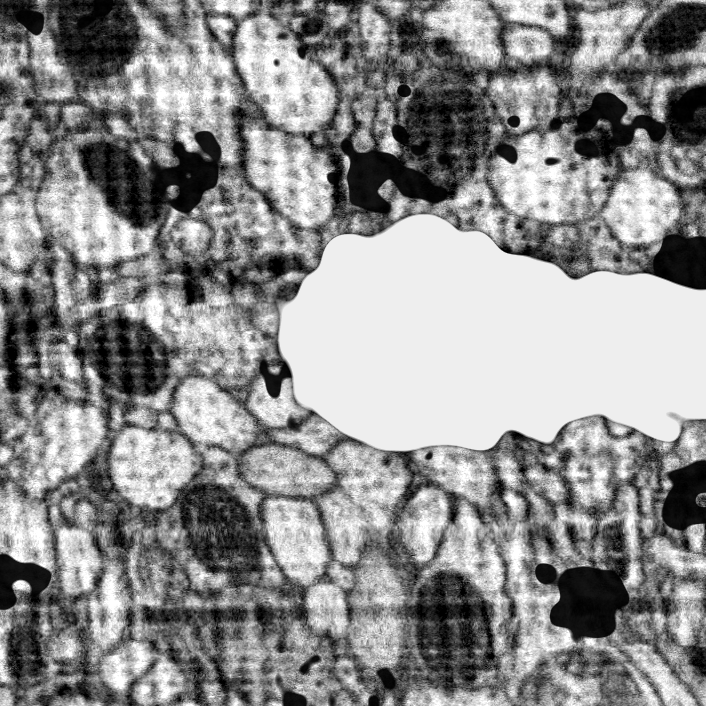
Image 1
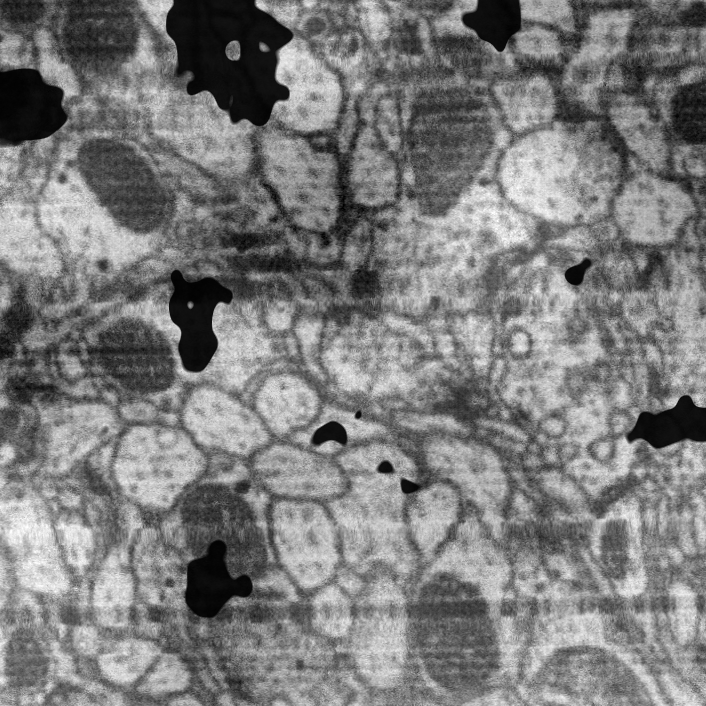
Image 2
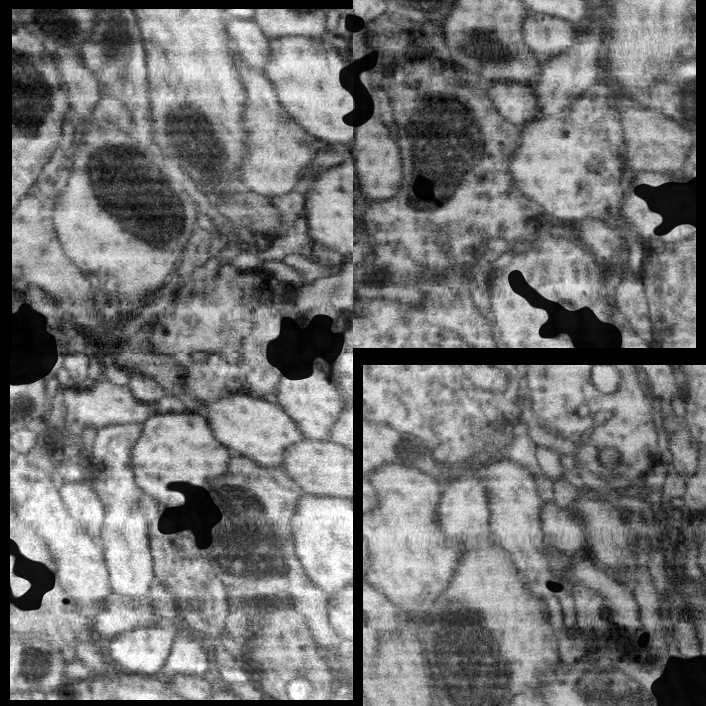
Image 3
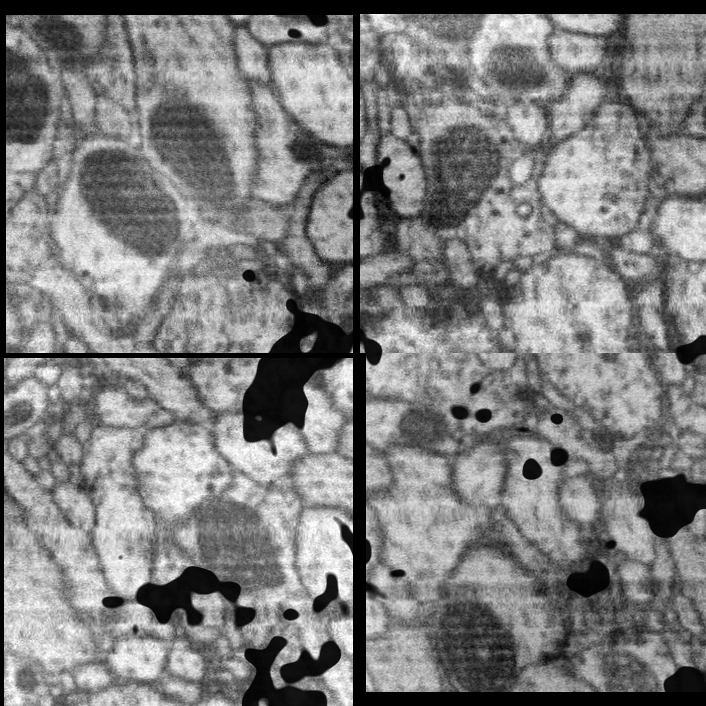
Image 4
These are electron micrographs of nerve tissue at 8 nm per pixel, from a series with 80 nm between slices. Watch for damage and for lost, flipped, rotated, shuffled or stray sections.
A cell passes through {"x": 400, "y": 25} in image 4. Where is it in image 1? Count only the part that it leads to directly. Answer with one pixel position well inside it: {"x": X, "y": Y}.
{"x": 377, "y": 31}

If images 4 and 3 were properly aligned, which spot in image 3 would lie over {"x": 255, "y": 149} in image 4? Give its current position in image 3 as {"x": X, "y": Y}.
{"x": 261, "y": 143}

